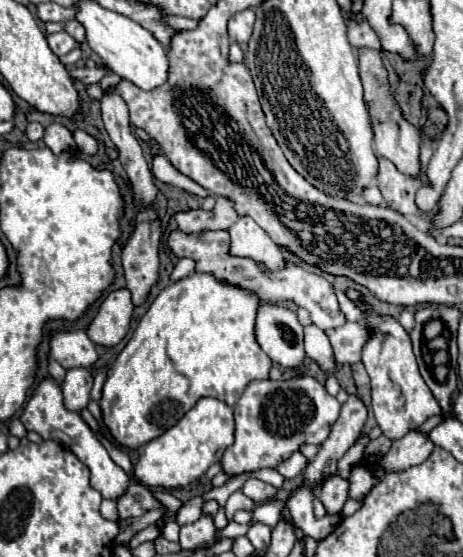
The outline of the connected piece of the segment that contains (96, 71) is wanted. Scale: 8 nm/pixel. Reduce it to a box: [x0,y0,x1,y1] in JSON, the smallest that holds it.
[71,67,111,85]

